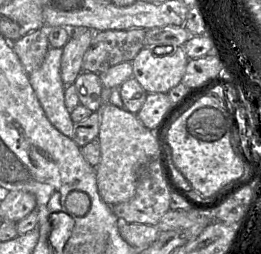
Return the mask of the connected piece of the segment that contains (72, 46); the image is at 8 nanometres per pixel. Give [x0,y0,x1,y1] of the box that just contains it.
[61,29,100,86]

